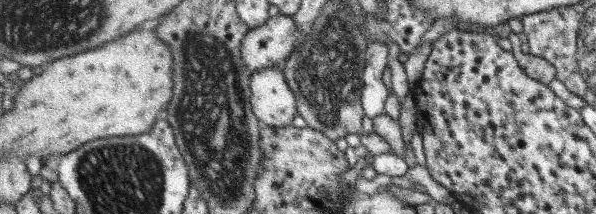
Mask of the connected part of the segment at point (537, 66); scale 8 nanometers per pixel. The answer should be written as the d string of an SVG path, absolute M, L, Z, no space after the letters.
M503 30L502 33L506 35L511 44L511 52L513 57L517 59L519 67L523 69L523 73L527 77L539 80L545 85L549 85L553 79L557 79L557 69L549 63L547 59L536 56L535 54L523 53L520 45L522 44L516 33L510 30Z

